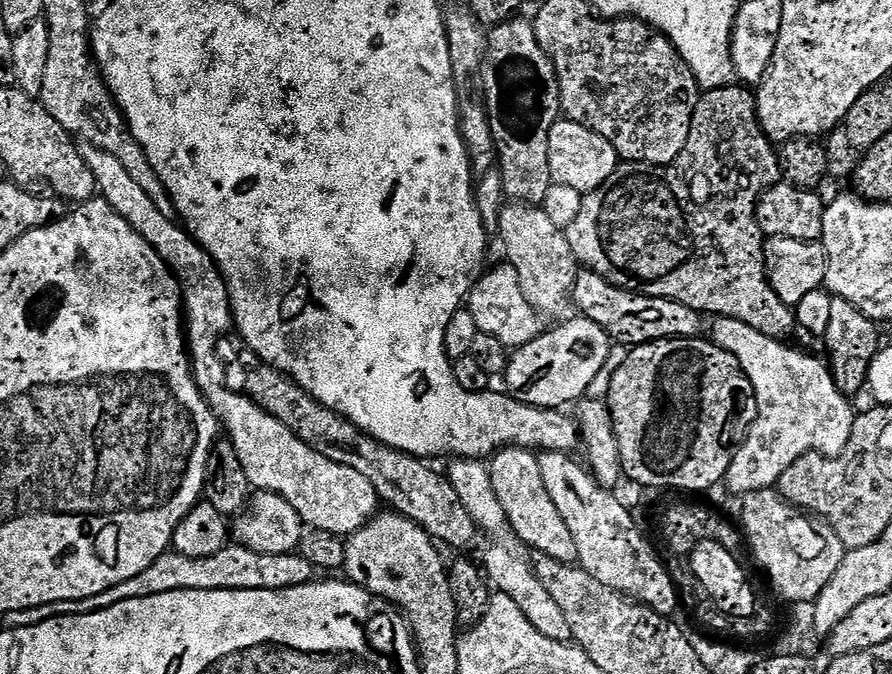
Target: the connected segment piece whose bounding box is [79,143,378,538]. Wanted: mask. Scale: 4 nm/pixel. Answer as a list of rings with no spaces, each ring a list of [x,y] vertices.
[[[81,143],[79,149],[82,162],[86,162],[86,166],[90,166],[90,174],[94,174],[97,193],[110,202],[110,206],[114,206],[114,210],[122,214],[122,218],[126,218],[126,222],[130,222],[130,226],[134,226],[134,230],[150,242],[150,246],[154,246],[178,281],[182,289],[182,316],[186,321],[186,351],[188,362],[192,365],[192,377],[210,410],[220,421],[226,439],[234,446],[234,454],[238,454],[238,462],[242,462],[242,470],[246,470],[249,485],[286,498],[286,502],[298,510],[309,529],[326,530],[347,538],[366,526],[378,511],[378,497],[374,486],[370,486],[358,470],[350,470],[350,466],[338,466],[338,462],[322,458],[318,450],[302,442],[302,438],[282,426],[278,418],[266,414],[266,410],[245,396],[243,391],[236,389],[235,392],[224,385],[224,364],[216,347],[220,344],[220,336],[228,331],[231,333],[234,325],[228,287],[220,267],[183,226],[154,206],[150,194],[146,194],[146,190],[130,178],[126,166],[122,166],[114,154],[106,154],[106,150],[93,144]]]

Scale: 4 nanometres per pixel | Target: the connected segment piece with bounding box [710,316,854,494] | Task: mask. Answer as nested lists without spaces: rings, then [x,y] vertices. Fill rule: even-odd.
[[[725,316],[715,317],[711,321],[712,333],[710,339],[712,343],[718,345],[722,350],[726,350],[730,354],[734,354],[734,358],[738,358],[738,362],[742,366],[742,370],[746,374],[746,378],[750,378],[750,386],[752,387],[752,394],[754,397],[754,408],[756,404],[756,421],[748,428],[748,437],[740,444],[740,449],[737,447],[732,454],[732,461],[728,467],[728,474],[726,477],[726,488],[737,494],[746,492],[757,492],[763,488],[772,488],[779,485],[782,474],[786,474],[787,468],[794,466],[794,462],[798,462],[798,458],[802,458],[802,454],[807,452],[820,452],[824,456],[839,456],[840,452],[846,446],[846,442],[852,433],[852,421],[854,419],[854,411],[850,405],[849,397],[840,392],[835,380],[829,371],[829,365],[823,359],[815,360],[812,356],[807,356],[804,352],[799,352],[796,348],[787,348],[787,343],[775,340],[774,338],[766,338],[766,334],[758,334],[758,330],[754,330],[754,326],[746,326],[746,322],[738,322],[734,318],[726,318]]]

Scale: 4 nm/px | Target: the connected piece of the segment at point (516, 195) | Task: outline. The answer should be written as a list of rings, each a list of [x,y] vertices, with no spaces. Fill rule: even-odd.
[[[513,18],[495,25],[487,33],[480,87],[494,134],[498,173],[504,179],[507,199],[531,206],[543,205],[546,190],[553,184],[548,151],[550,130],[561,119],[558,74],[551,58],[538,46],[532,20]]]

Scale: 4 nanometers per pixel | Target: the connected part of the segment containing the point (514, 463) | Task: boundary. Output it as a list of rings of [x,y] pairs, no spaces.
[[[501,448],[491,457],[488,473],[494,482],[494,494],[498,494],[502,510],[506,510],[508,526],[515,539],[532,552],[545,552],[550,558],[558,558],[558,562],[576,564],[578,546],[574,546],[574,534],[570,534],[566,522],[562,522],[562,514],[558,514],[550,493],[546,491],[537,453],[526,448]]]

